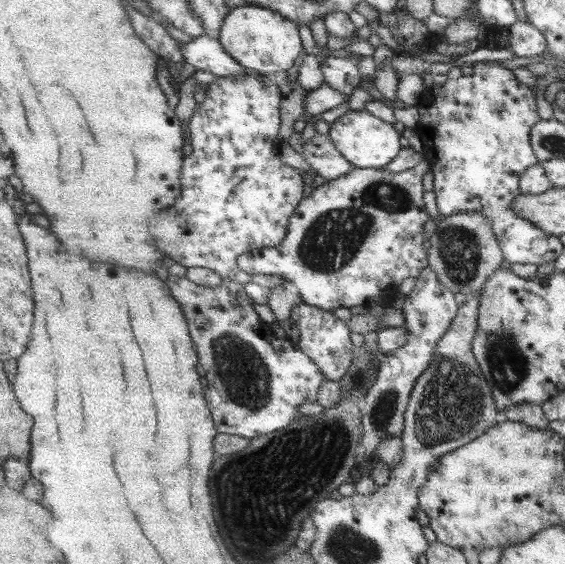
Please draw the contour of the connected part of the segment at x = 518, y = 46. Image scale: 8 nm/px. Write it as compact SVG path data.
M529 20L518 21L508 29L510 31L509 48L514 55L527 59L537 58L544 50L549 49L544 33Z

